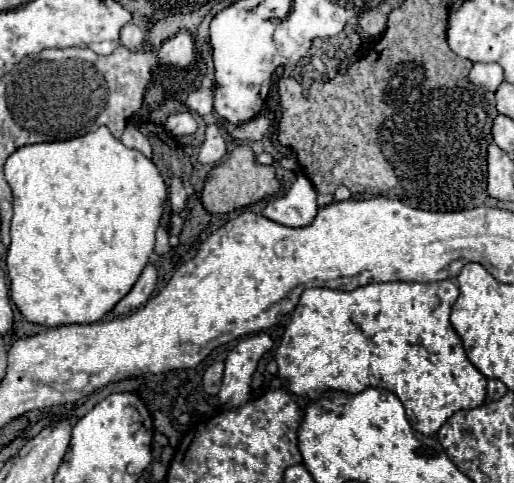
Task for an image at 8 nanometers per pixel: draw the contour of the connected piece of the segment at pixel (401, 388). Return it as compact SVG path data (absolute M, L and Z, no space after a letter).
M442 280L442 282L428 282L428 284L416 284L416 282L384 282L384 284L368 284L368 286L360 286L352 292L338 292L338 290L330 290L330 288L306 288L302 292L302 298L296 306L296 310L292 312L292 320L286 326L286 332L282 336L282 342L276 350L276 362L278 362L278 376L284 384L284 388L296 396L302 396L306 400L318 400L326 390L342 390L348 394L358 394L370 386L378 386L378 388L386 388L390 392L394 392L400 402L406 408L408 420L412 424L412 428L420 434L436 434L440 430L440 426L458 410L468 410L468 408L478 408L484 404L486 398L486 376L468 360L464 344L458 336L458 332L452 328L450 324L450 310L452 304L458 298L458 286L454 280Z

